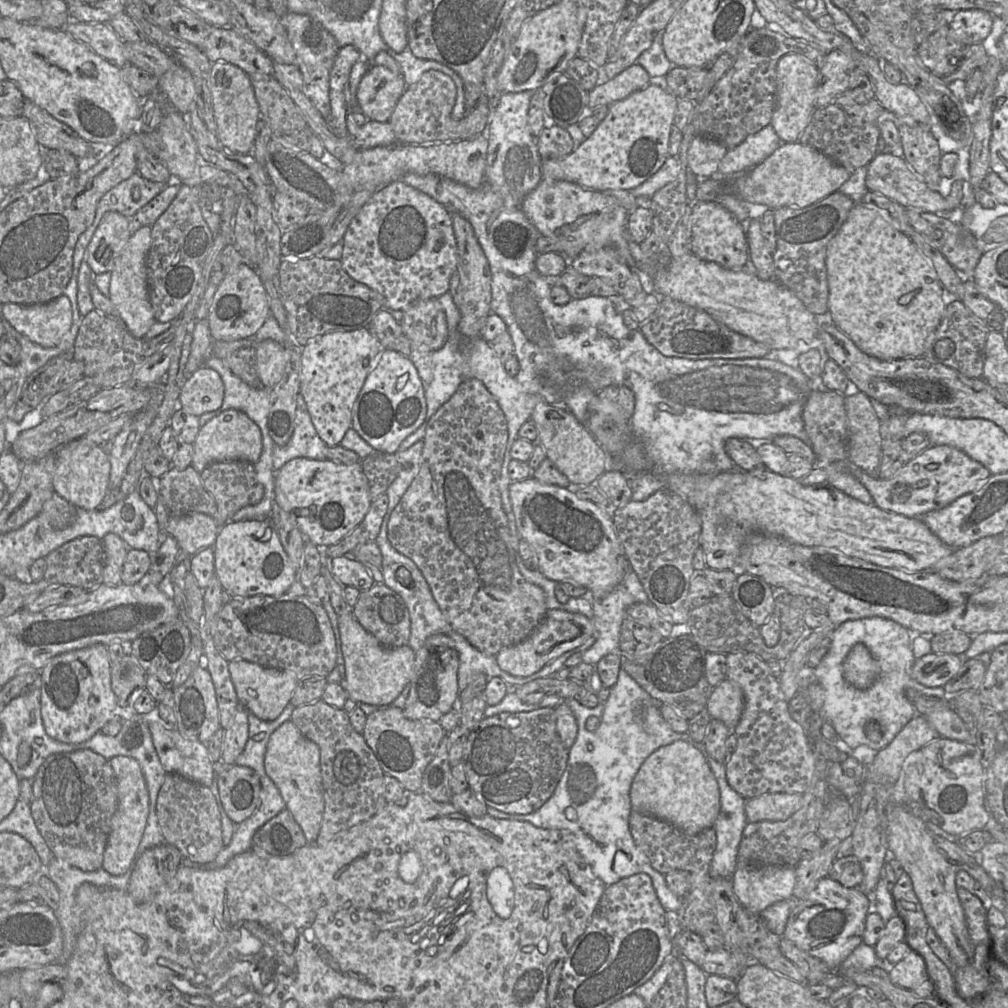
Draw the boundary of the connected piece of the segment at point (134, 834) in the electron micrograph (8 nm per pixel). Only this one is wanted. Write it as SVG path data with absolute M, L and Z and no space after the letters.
M115 756L109 762L116 778L118 806L110 821L102 867L108 873L119 876L130 868L143 837L149 815L149 792L136 759L128 756Z

